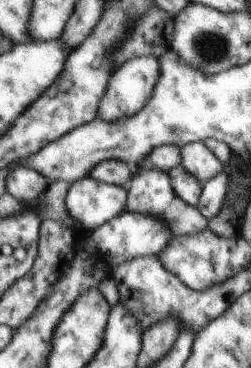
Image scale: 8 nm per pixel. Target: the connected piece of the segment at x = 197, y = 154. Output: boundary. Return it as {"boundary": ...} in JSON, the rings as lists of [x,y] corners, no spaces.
{"boundary":[[[191,142],[187,145],[182,146],[181,148],[181,165],[189,172],[193,177],[196,177],[199,180],[199,183],[207,183],[209,179],[217,177],[219,171],[221,171],[221,163],[219,159],[205,147],[205,142]]]}

